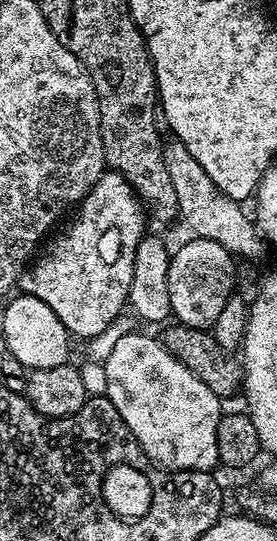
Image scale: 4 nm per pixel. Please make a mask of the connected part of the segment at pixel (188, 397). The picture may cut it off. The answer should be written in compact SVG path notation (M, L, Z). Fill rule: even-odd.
M135 330L129 332L128 335L122 336L120 342L116 342L116 346L112 346L112 354L108 354L108 358L104 361L106 368L106 388L104 394L112 402L112 406L116 406L116 410L120 414L120 418L124 418L124 422L128 426L128 430L136 438L136 442L144 450L144 454L159 469L169 470L170 472L191 472L192 470L200 470L208 472L219 467L218 451L216 450L216 426L220 426L220 418L224 415L223 401L216 395L212 394L212 390L208 390L208 386L204 386L204 382L200 382L200 378L196 378L196 374L192 374L192 370L188 370L188 366L184 366L178 359L170 353L162 345L161 339L150 336L141 336L141 331Z

